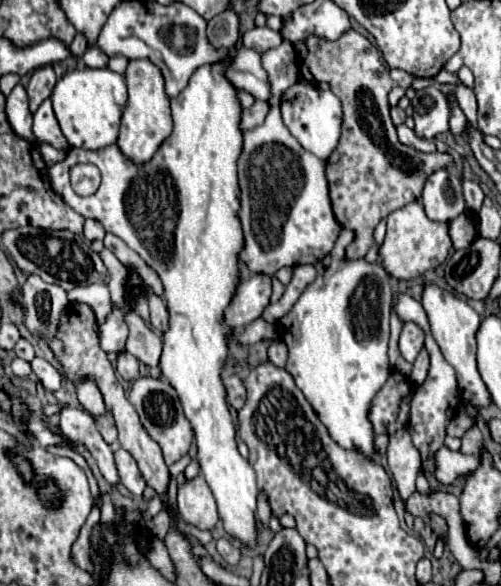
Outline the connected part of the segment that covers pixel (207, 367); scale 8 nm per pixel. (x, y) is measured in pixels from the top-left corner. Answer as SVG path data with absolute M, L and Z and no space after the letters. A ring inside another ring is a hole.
M211 64L211 66L201 66L197 68L197 72L191 76L187 88L171 98L171 112L173 112L173 132L171 136L159 146L159 150L153 154L153 158L149 162L143 162L143 164L135 164L131 158L127 158L117 144L111 144L111 146L105 146L105 148L99 148L99 150L81 150L81 148L71 148L67 158L61 162L61 164L53 165L53 168L49 168L49 180L51 180L51 186L53 190L71 206L75 208L79 214L83 214L85 218L95 218L103 224L103 228L111 234L115 234L117 238L121 238L131 250L135 250L157 274L159 278L163 280L163 286L165 286L165 300L167 300L167 310L169 310L169 330L163 334L163 354L161 354L161 362L159 362L159 368L163 372L163 376L171 382L171 386L177 390L179 394L179 400L183 404L183 410L185 410L185 416L187 420L191 422L193 430L195 430L195 440L197 440L197 448L199 448L199 454L197 454L197 460L201 464L201 474L203 478L207 480L213 496L215 496L215 502L217 502L217 508L219 508L219 516L225 524L225 530L227 534L235 536L237 540L253 546L255 544L255 508L257 508L257 484L255 484L255 472L253 468L249 466L249 462L237 452L237 442L235 442L235 424L233 424L233 418L229 414L229 404L225 402L225 388L223 388L223 382L221 382L221 370L225 368L227 364L227 334L229 334L229 328L223 324L223 310L227 308L227 304L231 302L233 298L233 292L235 292L235 284L239 280L239 272L237 272L237 256L239 256L239 250L243 246L243 232L241 232L241 222L237 220L237 210L239 210L239 184L237 184L237 156L241 154L241 130L237 128L239 124L239 118L241 118L241 106L239 106L239 100L237 100L237 90L229 84L229 80L225 80L223 76L223 64ZM77 162L91 162L95 164L101 174L103 174L103 182L99 186L99 190L95 192L95 196L79 196L72 190L70 183L69 169L73 164Z

